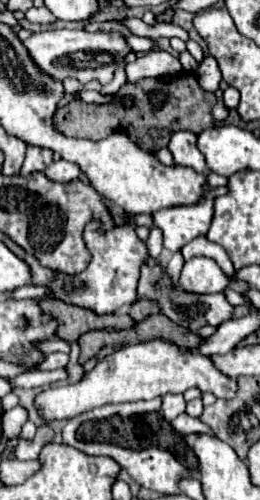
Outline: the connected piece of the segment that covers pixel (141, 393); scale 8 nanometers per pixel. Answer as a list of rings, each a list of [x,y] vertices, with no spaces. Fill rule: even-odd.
[[[148,341],[138,345],[128,345],[122,351],[110,353],[100,361],[82,381],[76,385],[54,387],[36,397],[36,405],[44,419],[70,419],[104,403],[122,403],[122,401],[140,401],[154,399],[166,393],[184,393],[188,389],[200,389],[200,393],[212,393],[218,399],[234,399],[238,383],[218,371],[208,357],[194,355],[190,351],[178,349],[166,341]]]

